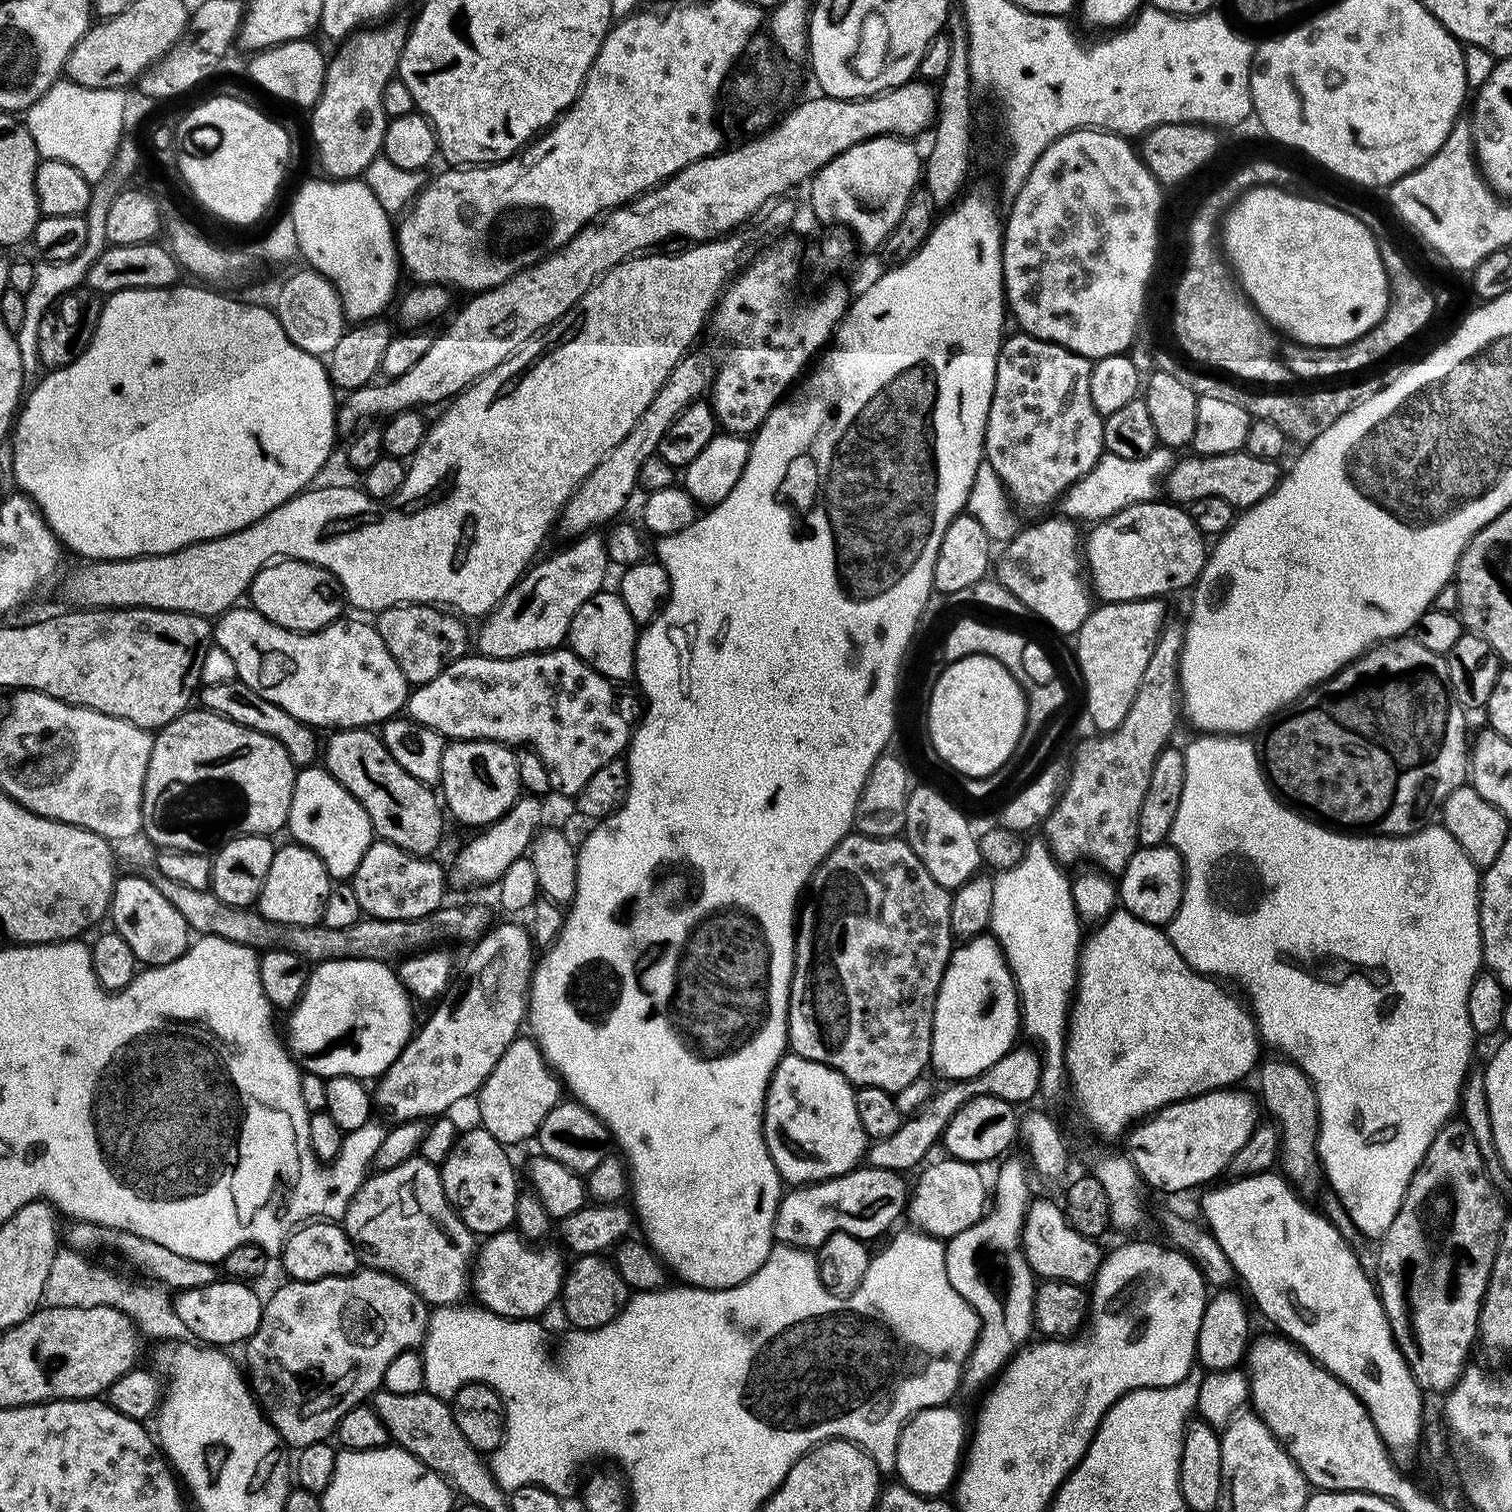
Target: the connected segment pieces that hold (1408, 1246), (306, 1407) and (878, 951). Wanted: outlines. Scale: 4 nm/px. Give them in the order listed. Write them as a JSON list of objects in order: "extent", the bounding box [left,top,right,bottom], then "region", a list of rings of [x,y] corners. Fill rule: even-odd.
[{"extent":[1374,1118,1506,1394],"region":[[[1453,1118],[1447,1124],[1443,1124],[1434,1138],[1430,1142],[1430,1150],[1422,1158],[1418,1170],[1410,1178],[1406,1194],[1402,1198],[1402,1206],[1398,1214],[1394,1214],[1394,1222],[1384,1231],[1384,1235],[1379,1237],[1380,1253],[1376,1256],[1376,1272],[1374,1271],[1374,1283],[1377,1292],[1380,1293],[1380,1301],[1386,1310],[1386,1318],[1390,1322],[1392,1336],[1396,1340],[1396,1347],[1404,1356],[1414,1378],[1420,1383],[1421,1389],[1425,1393],[1440,1392],[1447,1394],[1458,1382],[1458,1378],[1464,1373],[1466,1365],[1469,1363],[1468,1355],[1472,1352],[1472,1343],[1475,1345],[1478,1340],[1480,1330],[1480,1308],[1484,1304],[1484,1295],[1488,1289],[1488,1279],[1494,1266],[1496,1251],[1500,1245],[1500,1231],[1504,1229],[1506,1213],[1504,1204],[1500,1201],[1500,1196],[1496,1193],[1496,1188],[1492,1185],[1492,1180],[1487,1176],[1488,1168],[1484,1165],[1484,1156],[1481,1145],[1474,1142],[1474,1134],[1470,1134],[1470,1126],[1462,1118]]]},{"extent":[242,1266,430,1450],"region":[[[367,1266],[349,1276],[288,1280],[269,1300],[267,1297],[263,1301],[263,1306],[258,1330],[254,1330],[242,1348],[246,1379],[274,1430],[278,1430],[285,1445],[296,1450],[328,1440],[342,1414],[356,1404],[365,1403],[383,1385],[386,1366],[398,1354],[423,1345],[430,1313],[429,1305],[405,1280]]]},{"extent":[788,834,954,1094],"region":[[[859,834],[844,836],[842,842],[838,842],[838,846],[830,850],[828,857],[812,873],[806,895],[798,908],[794,974],[790,982],[790,1002],[788,1003],[788,1048],[795,1055],[830,1066],[836,1072],[843,1074],[856,1088],[878,1086],[878,1090],[900,1094],[903,1088],[910,1087],[924,1071],[927,1073],[932,1062],[934,1006],[938,998],[938,990],[942,986],[942,974],[946,970],[954,947],[954,937],[950,926],[951,905],[952,892],[938,886],[938,882],[934,882],[930,870],[922,866],[918,854],[914,854],[907,839],[895,836],[874,838]]]}]

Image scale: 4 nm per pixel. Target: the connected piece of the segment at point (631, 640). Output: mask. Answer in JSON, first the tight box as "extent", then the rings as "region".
{"extent":[567,590,638,680],"region":[[[601,590],[596,592],[582,606],[578,606],[578,614],[570,622],[567,647],[582,662],[589,664],[593,670],[607,680],[633,679],[636,671],[636,638],[638,625],[630,618],[630,610],[626,610],[626,602],[622,602],[619,591]]]}

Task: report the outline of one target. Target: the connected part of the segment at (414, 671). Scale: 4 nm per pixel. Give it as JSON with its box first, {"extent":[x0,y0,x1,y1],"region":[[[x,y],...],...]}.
{"extent":[374,604,470,686],"region":[[[396,604],[379,612],[374,623],[382,642],[386,642],[386,650],[390,650],[390,658],[398,662],[398,670],[402,670],[412,686],[430,682],[455,660],[464,658],[470,652],[468,628],[464,625],[467,623],[459,615],[440,606]]]}

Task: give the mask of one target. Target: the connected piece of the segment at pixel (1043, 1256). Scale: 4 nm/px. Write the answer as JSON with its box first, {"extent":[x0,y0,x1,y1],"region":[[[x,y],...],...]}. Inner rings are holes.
{"extent":[1020,1199,1102,1286],"region":[[[1033,1199],[1026,1210],[1026,1218],[1020,1235],[1020,1249],[1033,1276],[1041,1281],[1061,1280],[1081,1286],[1091,1285],[1100,1269],[1102,1251],[1091,1236],[1078,1234],[1066,1218],[1063,1207],[1052,1200]]]}

